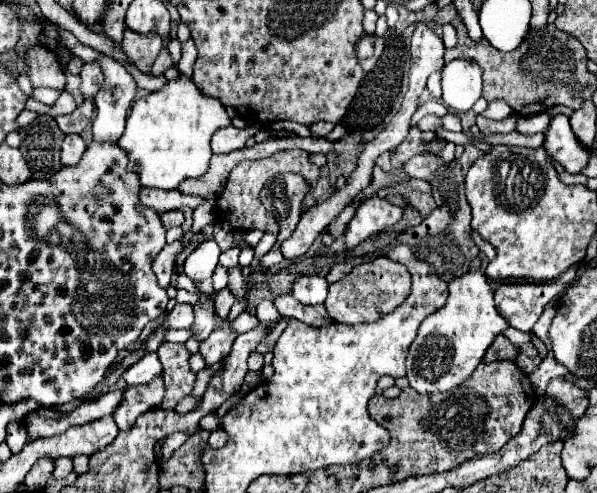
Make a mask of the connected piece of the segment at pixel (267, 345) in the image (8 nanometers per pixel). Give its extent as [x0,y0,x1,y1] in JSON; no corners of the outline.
[257,318,289,354]

